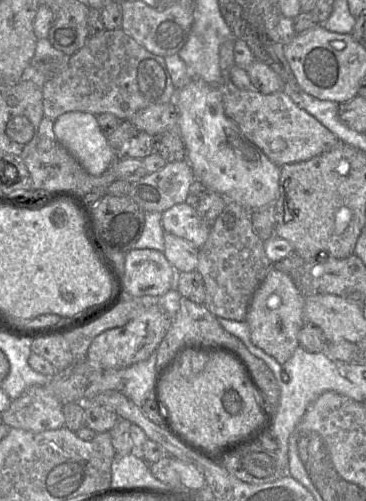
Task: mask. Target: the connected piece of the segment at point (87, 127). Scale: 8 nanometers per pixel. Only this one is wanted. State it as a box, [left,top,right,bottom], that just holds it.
[53,111,116,175]

